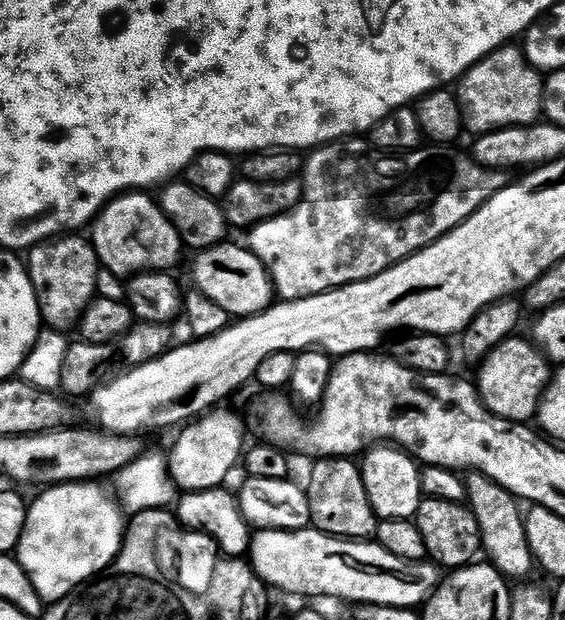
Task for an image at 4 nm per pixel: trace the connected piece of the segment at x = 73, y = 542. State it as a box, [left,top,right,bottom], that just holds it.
[16,482,124,602]

